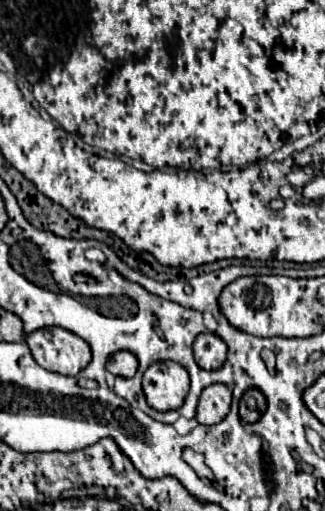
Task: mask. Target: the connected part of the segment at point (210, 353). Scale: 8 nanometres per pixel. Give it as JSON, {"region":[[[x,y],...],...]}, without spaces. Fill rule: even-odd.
{"region":[[[202,332],[194,340],[194,358],[200,368],[204,370],[216,370],[224,364],[226,360],[226,344],[218,334],[212,332]]]}

